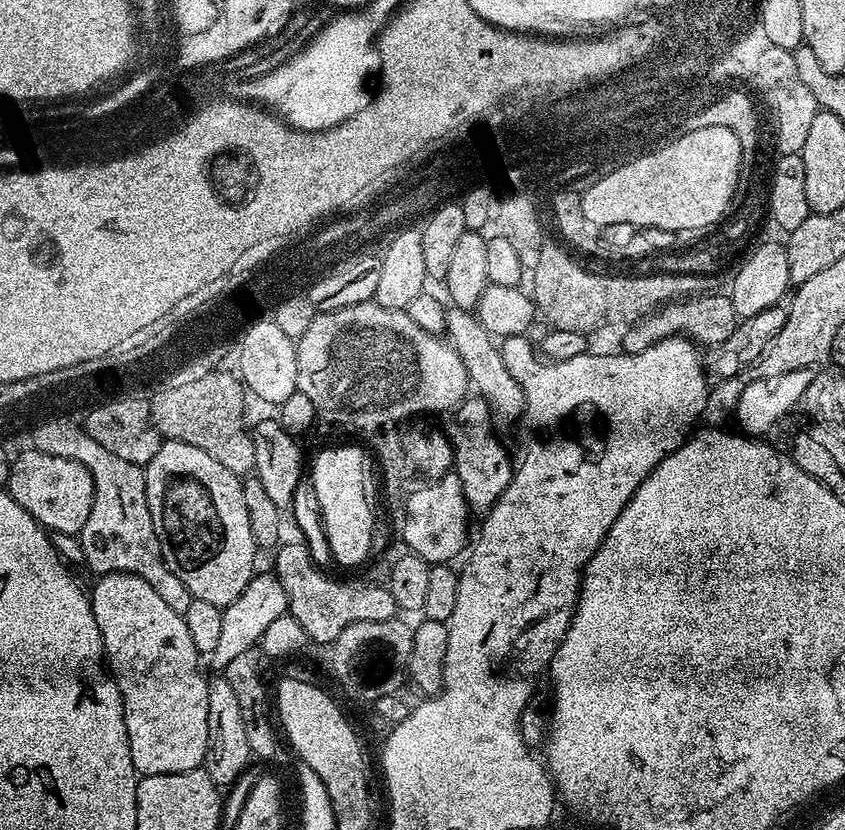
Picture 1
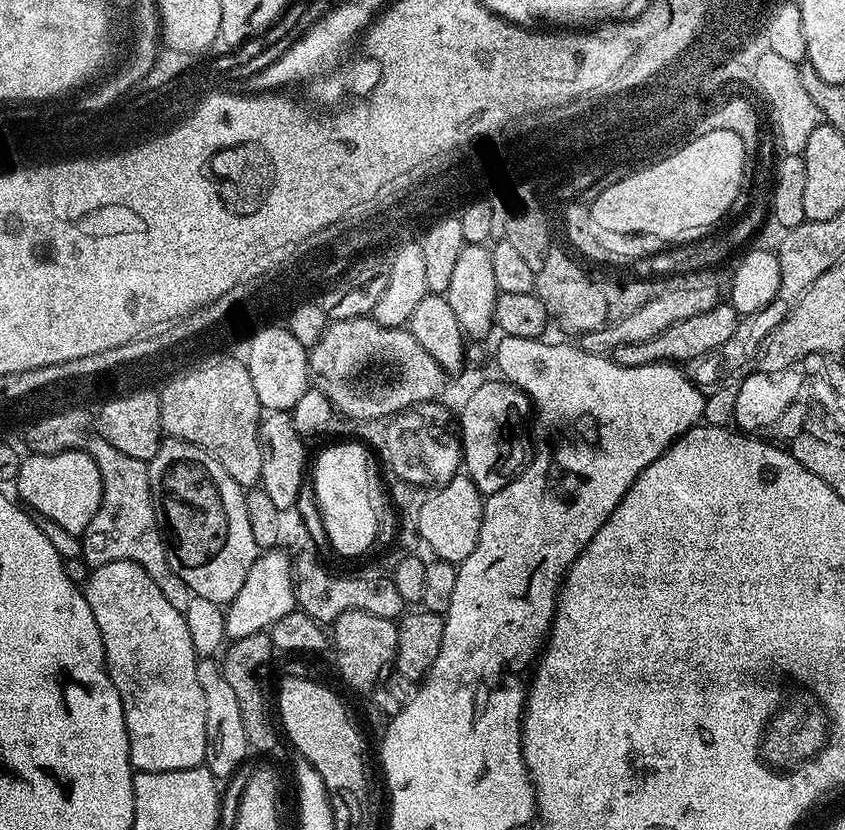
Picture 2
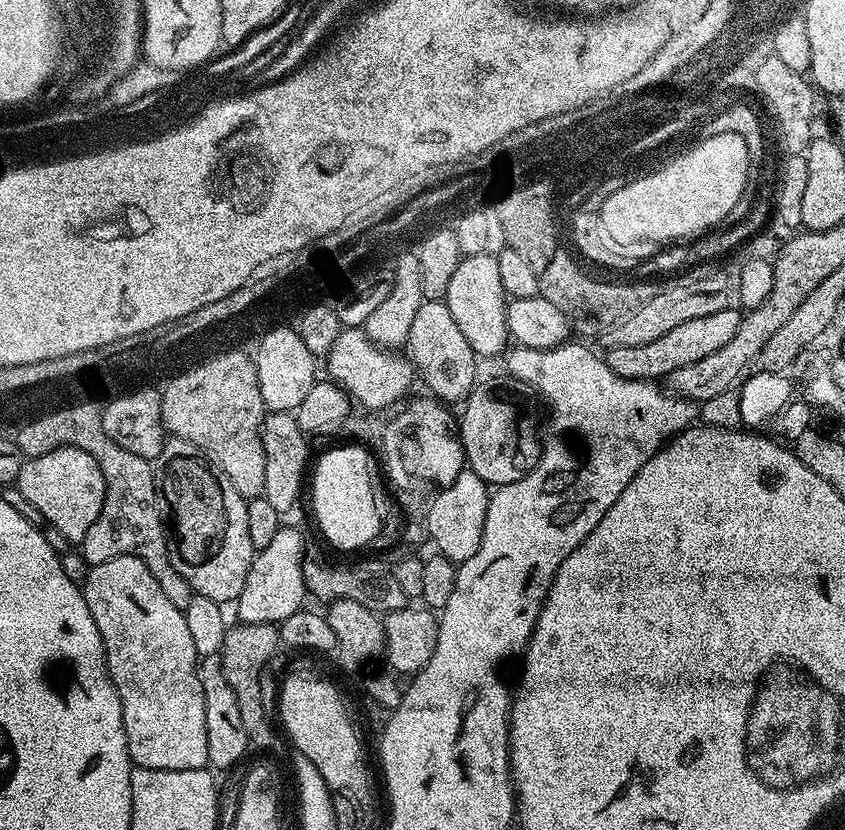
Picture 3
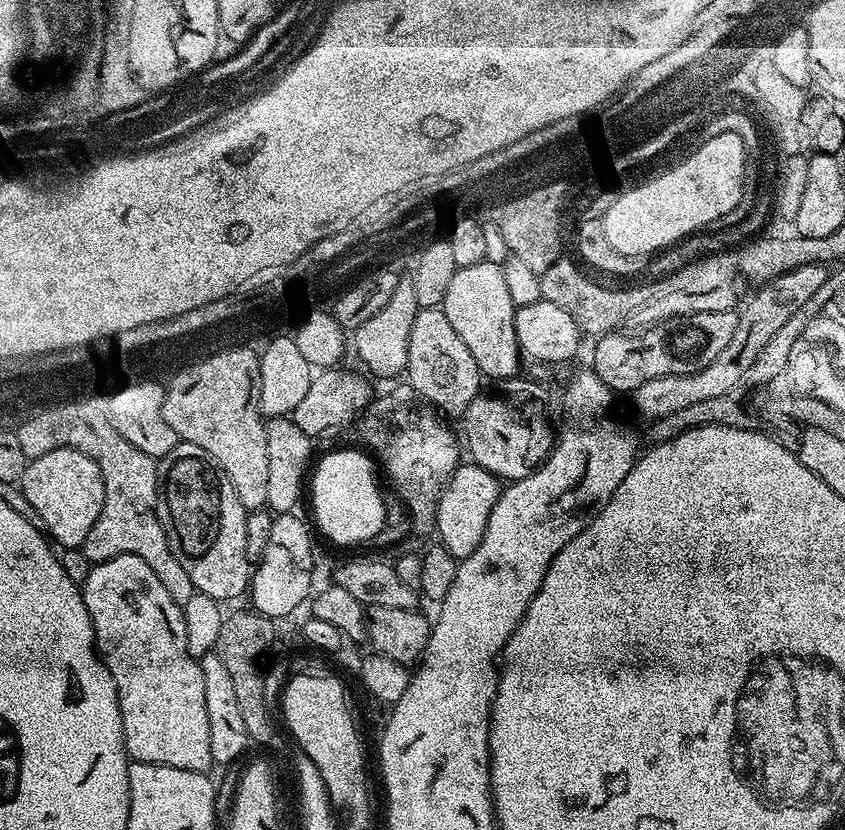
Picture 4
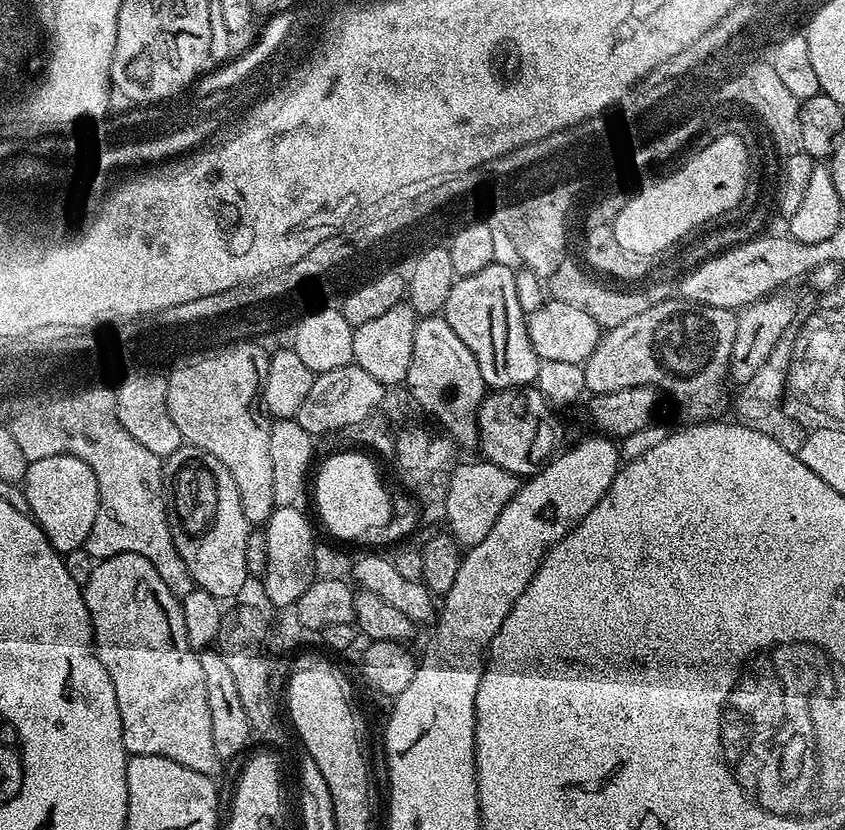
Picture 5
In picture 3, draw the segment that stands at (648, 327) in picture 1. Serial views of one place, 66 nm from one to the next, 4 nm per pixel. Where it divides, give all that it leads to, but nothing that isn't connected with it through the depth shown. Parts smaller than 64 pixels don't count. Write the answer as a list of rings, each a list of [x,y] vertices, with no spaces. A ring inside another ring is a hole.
[[[729,306],[718,310],[718,314],[706,314],[706,318],[690,318],[690,322],[682,322],[674,326],[674,330],[666,330],[662,338],[654,338],[654,342],[646,342],[646,346],[609,348],[606,359],[610,370],[627,380],[655,381],[657,378],[667,378],[674,370],[690,366],[698,362],[698,358],[714,354],[714,350],[722,350],[722,346],[726,346],[726,342],[734,338],[742,319],[741,313],[736,313],[734,308]]]

